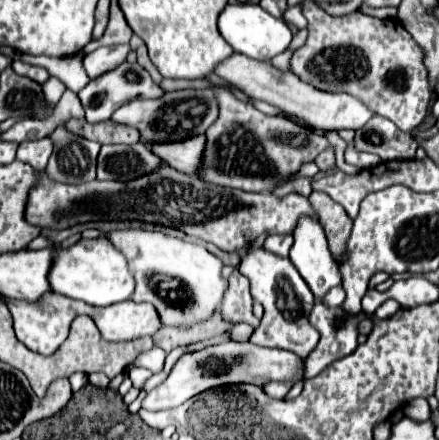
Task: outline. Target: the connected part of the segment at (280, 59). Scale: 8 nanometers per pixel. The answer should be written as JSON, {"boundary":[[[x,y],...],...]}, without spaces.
{"boundary":[[[287,49],[285,53],[279,53],[277,57],[273,57],[269,63],[271,63],[273,67],[277,67],[279,71],[291,71],[291,65],[289,65],[291,55],[293,55],[293,49]]]}

